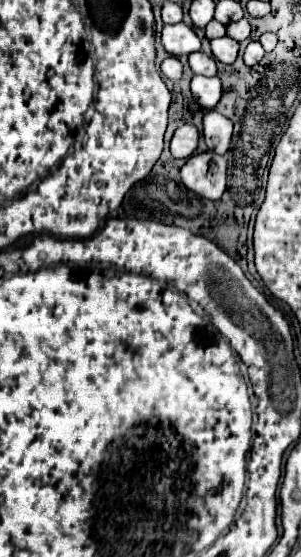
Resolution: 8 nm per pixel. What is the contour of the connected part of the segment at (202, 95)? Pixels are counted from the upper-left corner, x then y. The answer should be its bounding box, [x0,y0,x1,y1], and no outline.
[190,75,222,109]

